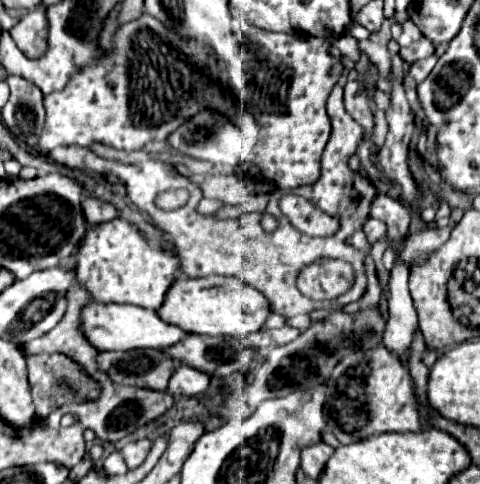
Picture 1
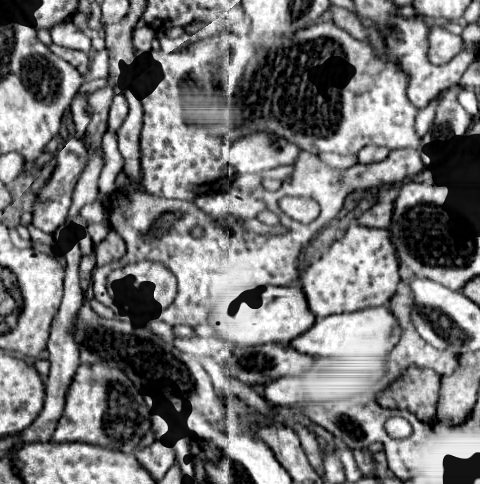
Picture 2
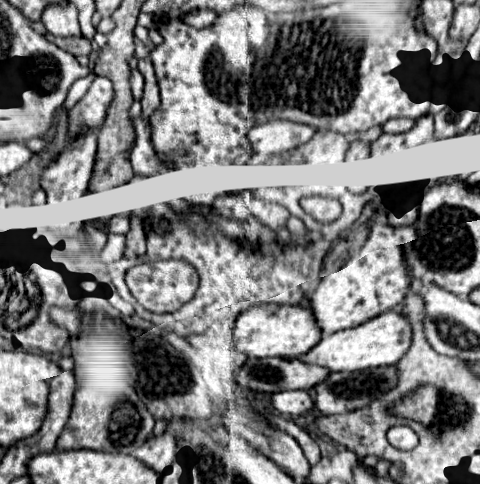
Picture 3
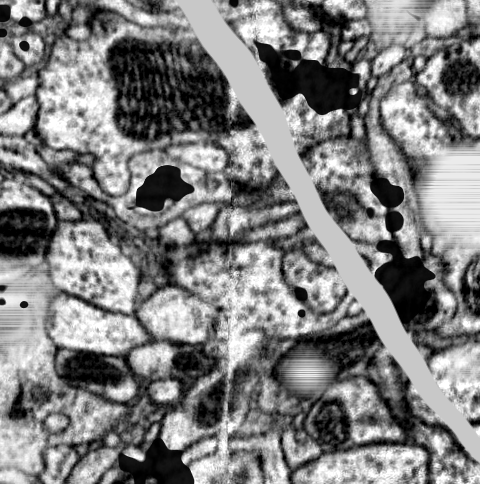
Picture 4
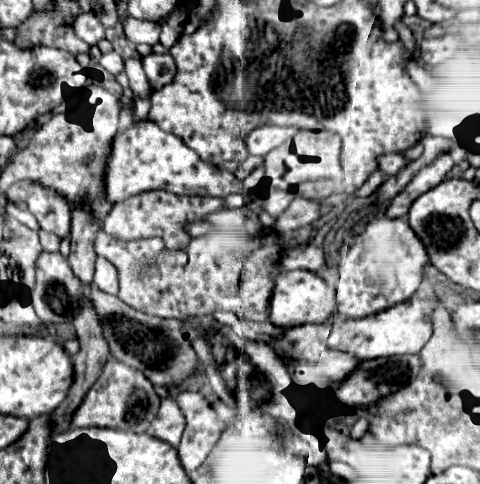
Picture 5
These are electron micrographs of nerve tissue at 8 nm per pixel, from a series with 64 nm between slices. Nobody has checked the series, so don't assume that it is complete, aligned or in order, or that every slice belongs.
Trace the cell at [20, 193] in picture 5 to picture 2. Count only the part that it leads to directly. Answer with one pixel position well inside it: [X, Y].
[54, 200]

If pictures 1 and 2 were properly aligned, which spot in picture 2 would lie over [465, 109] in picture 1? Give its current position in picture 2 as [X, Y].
[24, 100]

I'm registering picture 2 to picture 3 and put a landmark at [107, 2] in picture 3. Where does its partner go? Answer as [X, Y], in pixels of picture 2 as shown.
[109, 11]

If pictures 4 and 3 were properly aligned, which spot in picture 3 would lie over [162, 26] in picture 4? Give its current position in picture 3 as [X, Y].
[315, 6]

